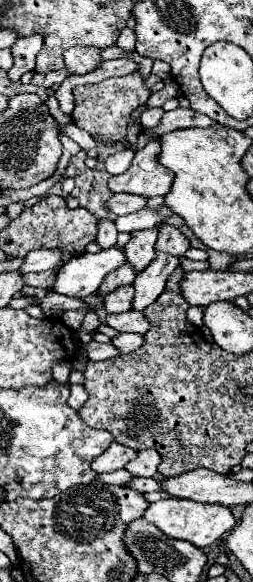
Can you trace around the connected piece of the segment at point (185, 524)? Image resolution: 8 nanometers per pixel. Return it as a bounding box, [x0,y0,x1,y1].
[144,499,236,547]

